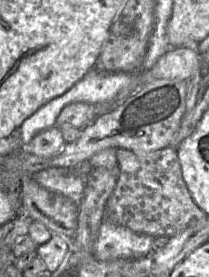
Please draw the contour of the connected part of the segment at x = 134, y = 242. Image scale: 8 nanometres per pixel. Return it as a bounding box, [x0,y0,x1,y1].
[93,218,155,261]

